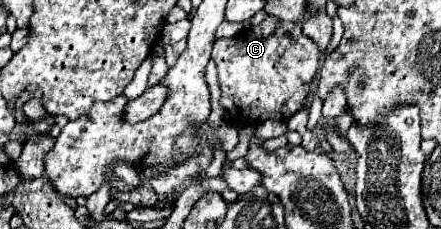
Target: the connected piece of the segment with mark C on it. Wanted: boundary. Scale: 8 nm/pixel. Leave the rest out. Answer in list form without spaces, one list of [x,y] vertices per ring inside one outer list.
[[[267,16],[261,24],[253,28],[245,28],[239,36],[229,40],[215,40],[211,58],[217,64],[219,84],[221,84],[221,106],[225,110],[239,110],[241,114],[247,112],[251,124],[263,120],[289,120],[311,94],[311,84],[317,80],[319,70],[319,50],[317,46],[301,32],[301,22],[285,22],[275,16]]]

